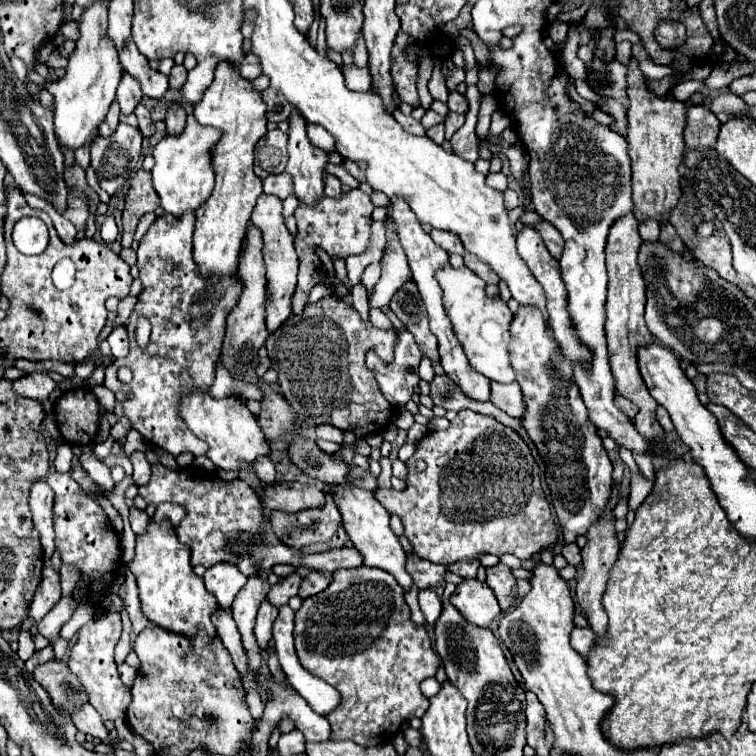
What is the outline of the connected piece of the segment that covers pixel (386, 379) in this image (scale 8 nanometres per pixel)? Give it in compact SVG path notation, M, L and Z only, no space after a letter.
M400 331L394 345L392 363L384 363L374 351L366 353L366 365L374 373L380 393L392 407L404 407L418 385L418 365L422 351L418 349L410 331Z

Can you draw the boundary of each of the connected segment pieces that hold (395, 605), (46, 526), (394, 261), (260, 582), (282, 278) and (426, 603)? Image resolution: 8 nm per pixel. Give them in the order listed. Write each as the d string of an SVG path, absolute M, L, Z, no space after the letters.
M366 565L334 571L332 585L322 595L314 595L302 603L296 611L294 625L300 663L342 693L342 707L326 717L332 725L332 739L350 739L362 747L384 745L400 733L402 723L426 713L430 701L422 695L420 683L436 675L440 659L432 649L426 629L410 619L404 591L390 573Z
M36 481L30 487L28 495L28 507L32 513L32 521L36 531L40 533L40 543L44 549L44 557L52 557L54 553L54 529L52 529L52 493L50 487L46 487L44 481Z
M386 219L386 229L388 229L388 251L386 251L384 259L380 261L382 277L380 277L378 285L374 287L374 293L370 297L370 307L388 305L388 301L396 293L396 289L400 289L400 285L404 281L412 279L408 263L406 263L406 255L396 239L396 231L394 231L394 225L390 223L390 219Z
M248 577L246 587L238 593L238 599L234 601L234 607L232 607L234 621L242 635L244 649L246 649L246 655L248 655L254 671L260 669L262 657L260 657L260 647L256 645L252 629L254 629L254 621L256 621L256 611L258 611L260 603L264 601L268 589L270 589L270 585L262 577Z
M262 193L254 213L252 221L262 227L264 233L264 259L266 259L266 279L268 279L268 291L270 299L266 305L266 327L270 331L276 331L290 315L292 315L292 295L296 289L296 273L298 273L298 257L294 251L294 237L288 233L284 219L282 219L282 201L274 199L272 195Z
M420 591L418 601L420 601L420 609L422 609L426 621L438 621L438 617L442 613L442 603L436 597L436 593L434 591Z

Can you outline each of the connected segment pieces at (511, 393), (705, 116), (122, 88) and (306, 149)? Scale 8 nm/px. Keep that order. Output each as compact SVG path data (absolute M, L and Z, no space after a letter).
M492 383L492 393L490 393L490 401L502 409L504 413L508 413L510 417L518 417L522 419L526 413L526 405L524 405L524 397L522 397L522 389L518 383L510 383L510 385L502 385L502 383Z
M694 105L688 109L688 123L684 129L684 141L690 151L712 149L720 133L720 119L706 107Z
M128 73L122 77L120 85L118 85L118 93L116 93L116 101L120 105L120 111L124 115L134 113L136 105L142 99L142 91L140 91L140 83L136 79L132 79Z
M292 111L288 133L288 165L286 173L292 177L294 195L302 205L314 207L324 197L324 167L328 155L314 147L306 135L306 121Z

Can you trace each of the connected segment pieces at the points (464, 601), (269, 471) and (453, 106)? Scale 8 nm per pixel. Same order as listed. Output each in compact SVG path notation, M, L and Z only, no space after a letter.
M464 579L456 593L450 597L450 603L462 613L462 617L476 627L490 627L490 623L500 615L498 601L486 583L476 579Z
M268 455L258 457L258 459L252 463L252 467L256 469L256 475L258 475L260 479L264 479L264 483L274 483L274 463L270 461Z
M450 91L446 105L448 105L450 111L456 111L456 113L466 113L468 111L468 103L464 101L464 97L458 91Z

